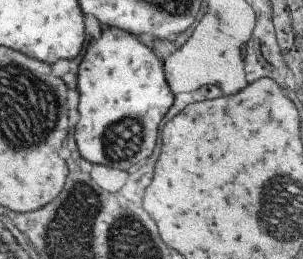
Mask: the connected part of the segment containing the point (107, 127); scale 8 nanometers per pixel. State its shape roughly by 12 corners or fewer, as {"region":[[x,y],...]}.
{"region":[[106,26],[78,70],[92,165],[154,153],[174,103],[164,61]]}

